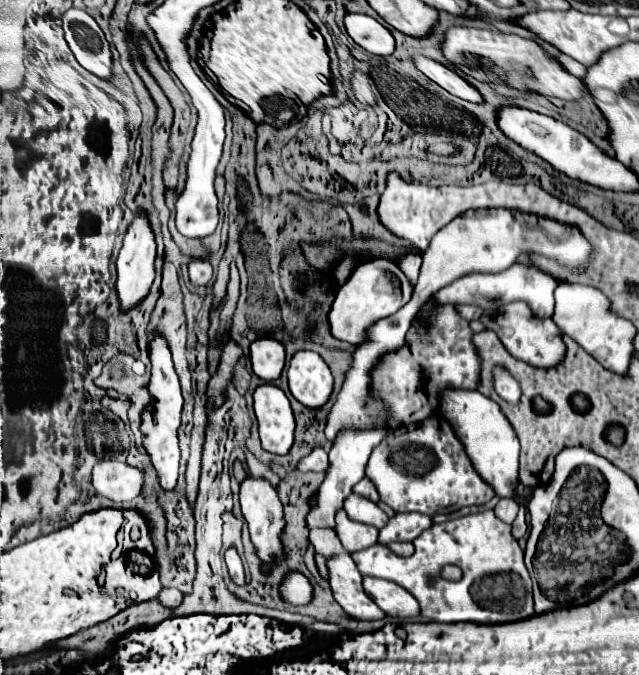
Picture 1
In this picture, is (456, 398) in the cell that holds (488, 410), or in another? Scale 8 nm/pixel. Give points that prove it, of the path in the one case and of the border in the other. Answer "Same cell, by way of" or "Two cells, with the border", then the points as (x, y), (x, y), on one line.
Same cell, by way of (469, 401)

